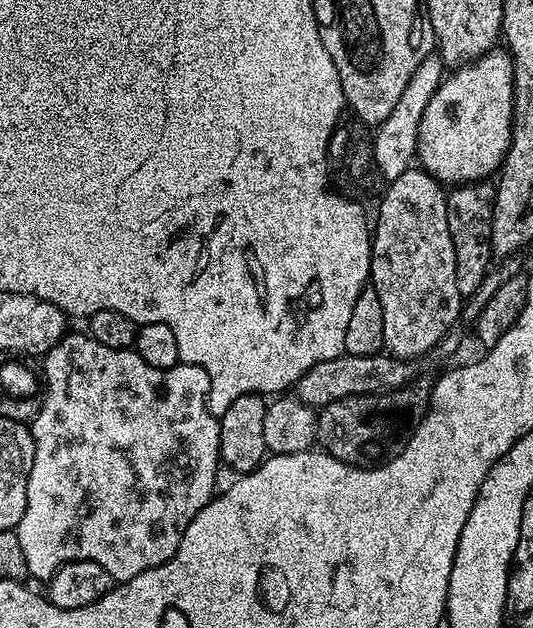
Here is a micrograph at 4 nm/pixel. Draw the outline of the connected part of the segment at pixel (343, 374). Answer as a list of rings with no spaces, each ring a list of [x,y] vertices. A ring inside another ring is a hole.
[[[390,354],[378,356],[349,356],[342,355],[337,358],[329,358],[325,362],[317,362],[306,372],[298,384],[294,385],[294,395],[299,397],[310,408],[320,409],[329,406],[329,402],[337,402],[341,398],[350,396],[374,396],[377,392],[397,390],[401,386],[410,384],[416,379],[416,365],[406,360],[399,360]]]

